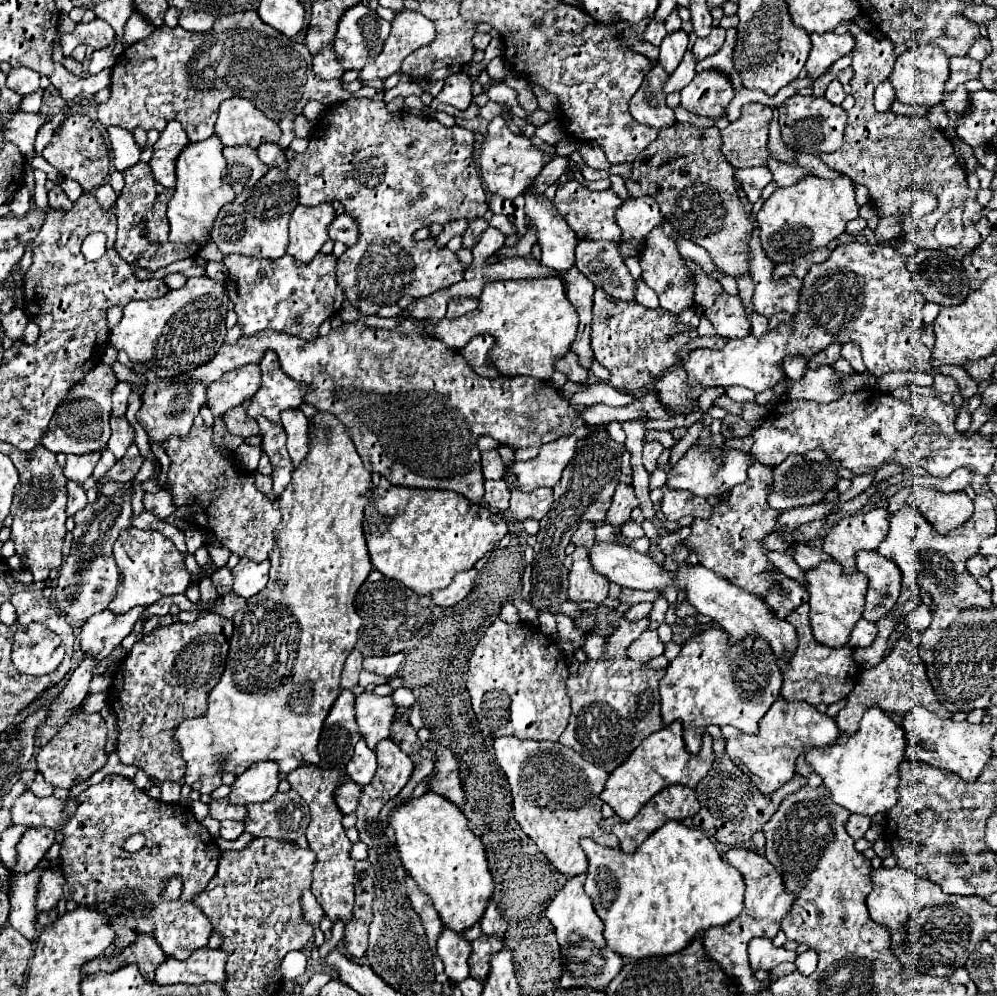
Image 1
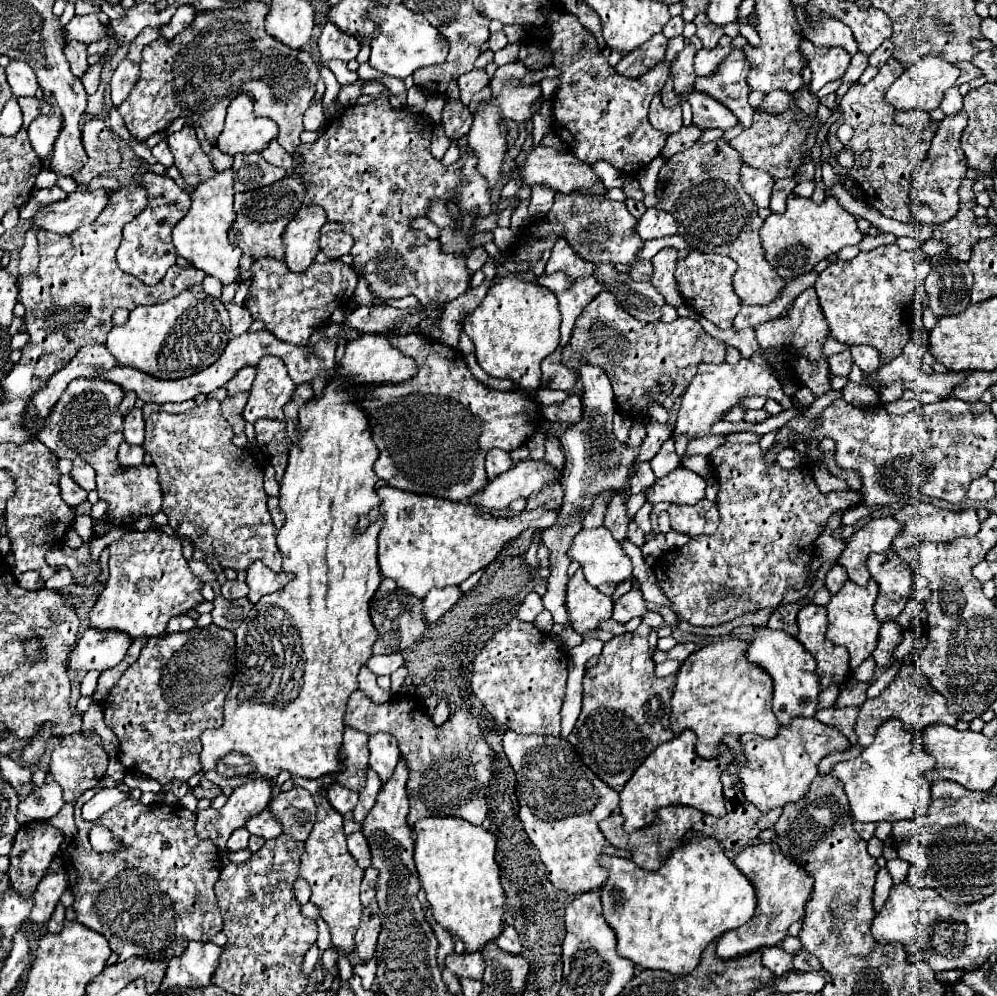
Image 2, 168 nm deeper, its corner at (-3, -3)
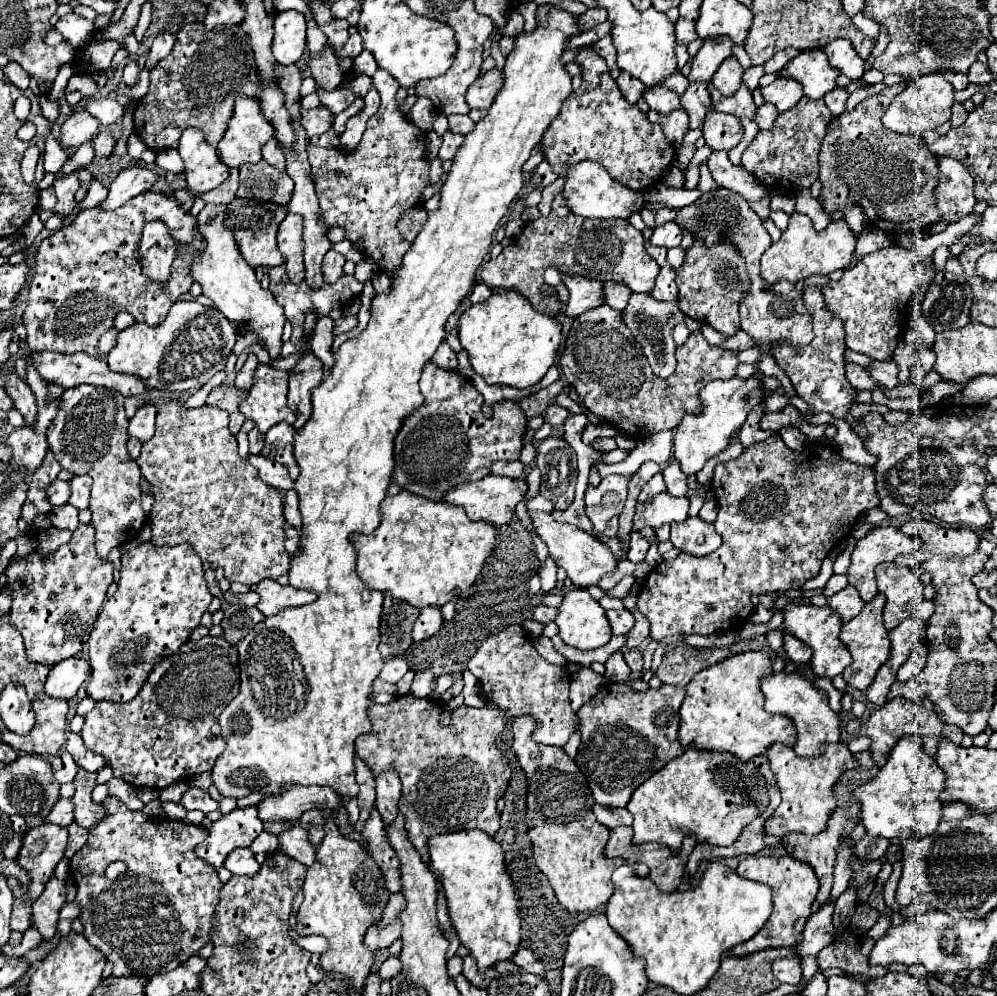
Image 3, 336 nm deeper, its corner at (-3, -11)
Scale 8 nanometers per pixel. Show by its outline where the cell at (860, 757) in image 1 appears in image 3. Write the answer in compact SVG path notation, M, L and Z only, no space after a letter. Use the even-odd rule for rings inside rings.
M904 736L892 746L878 774L856 786L852 796L860 802L860 818L868 836L918 838L934 834L942 820L942 802L938 798L942 786L944 774L936 760L924 752L920 738Z

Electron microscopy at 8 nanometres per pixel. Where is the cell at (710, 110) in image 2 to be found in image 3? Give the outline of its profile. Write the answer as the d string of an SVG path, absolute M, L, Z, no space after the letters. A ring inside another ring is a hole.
M710 110L702 124L704 140L712 150L730 150L742 140L742 124L730 114Z

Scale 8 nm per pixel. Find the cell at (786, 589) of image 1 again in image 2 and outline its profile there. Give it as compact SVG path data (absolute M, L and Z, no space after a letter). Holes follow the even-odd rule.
M794 602L794 604L786 604L786 606L780 606L772 616L770 616L770 622L768 626L774 628L774 630L784 630L788 632L790 636L796 636L798 634L798 626L796 626L796 614L798 610L802 608L804 602Z

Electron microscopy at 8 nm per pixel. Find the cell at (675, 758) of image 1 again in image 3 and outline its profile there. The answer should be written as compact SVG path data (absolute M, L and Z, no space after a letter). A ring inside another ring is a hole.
M686 748L682 756L670 760L662 770L658 770L658 774L650 776L642 786L638 786L626 808L634 816L634 844L658 842L678 850L686 834L696 834L698 842L730 846L738 838L742 828L752 822L752 818L756 818L766 806L766 782L756 772L756 766L752 762L738 762L736 758L730 758L730 754L704 754L696 748Z

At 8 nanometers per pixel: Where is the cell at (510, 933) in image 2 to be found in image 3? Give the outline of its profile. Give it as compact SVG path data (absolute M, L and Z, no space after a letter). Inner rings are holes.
M520 948L518 954L512 956L512 962L518 964L522 970L526 972L532 972L532 974L538 974L538 976L544 976L544 966L538 958L534 958L532 950L530 948Z

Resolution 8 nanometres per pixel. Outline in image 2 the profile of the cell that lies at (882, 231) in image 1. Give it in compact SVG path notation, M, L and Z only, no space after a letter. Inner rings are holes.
M960 110L954 116L946 116L940 126L936 136L932 138L930 150L922 166L914 172L912 176L912 202L914 202L914 220L916 224L942 224L950 218L956 216L960 208L960 198L958 198L958 188L962 186L962 180L966 178L966 156L962 154L960 148L960 134L966 128L966 112Z

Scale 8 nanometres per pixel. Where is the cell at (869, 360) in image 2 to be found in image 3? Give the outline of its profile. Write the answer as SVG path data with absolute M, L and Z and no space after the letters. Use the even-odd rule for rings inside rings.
M872 360L866 366L870 378L874 378L878 384L886 386L886 388L894 388L898 384L898 366L890 360L890 362L876 362Z

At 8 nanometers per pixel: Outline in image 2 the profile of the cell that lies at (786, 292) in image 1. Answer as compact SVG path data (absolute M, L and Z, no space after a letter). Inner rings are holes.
M814 288L804 290L796 298L796 304L794 304L794 308L790 310L790 314L786 318L776 318L776 320L764 322L764 324L756 326L754 330L756 330L758 344L764 350L774 350L780 356L784 356L784 360L788 362L788 366L794 372L794 378L802 386L808 386L814 396L822 396L822 394L826 394L826 390L832 388L830 386L832 374L830 374L828 358L824 356L824 342L830 336L830 332L828 332L828 326L826 326L824 314L820 310L818 296L816 296Z

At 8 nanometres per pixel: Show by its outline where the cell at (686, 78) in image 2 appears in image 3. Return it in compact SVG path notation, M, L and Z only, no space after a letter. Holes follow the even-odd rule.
M690 82L680 98L680 106L690 116L690 128L702 128L702 122L710 110L710 94L706 86L708 82Z

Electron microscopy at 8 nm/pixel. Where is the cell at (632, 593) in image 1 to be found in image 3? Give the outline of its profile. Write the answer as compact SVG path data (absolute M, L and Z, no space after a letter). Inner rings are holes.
M622 608L622 610L608 610L606 612L610 624L612 624L612 632L614 634L628 634L634 626L634 616L630 610Z

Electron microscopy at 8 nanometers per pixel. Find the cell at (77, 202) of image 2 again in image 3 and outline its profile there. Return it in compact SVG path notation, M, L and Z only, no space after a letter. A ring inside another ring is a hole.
M130 166L130 168L124 168L116 180L110 184L108 188L108 196L98 204L98 210L102 212L110 212L110 210L116 210L120 208L122 204L126 204L130 198L146 192L154 180L158 176L148 170L148 168L142 168L142 166Z

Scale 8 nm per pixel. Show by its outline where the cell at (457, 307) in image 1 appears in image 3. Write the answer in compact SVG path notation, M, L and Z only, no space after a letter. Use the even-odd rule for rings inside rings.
M446 340L440 344L440 348L438 348L438 350L436 350L436 354L432 356L432 360L434 360L440 368L446 368L446 370L456 370L456 366L458 366L456 352L448 346L448 342L446 342Z

